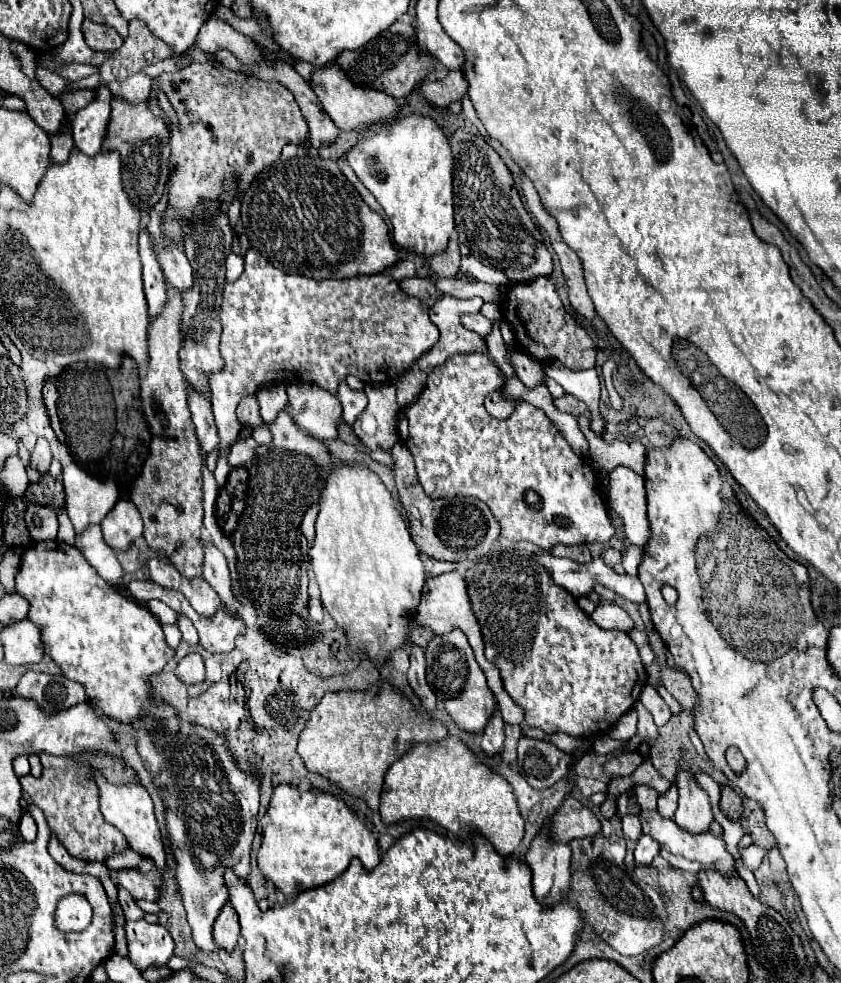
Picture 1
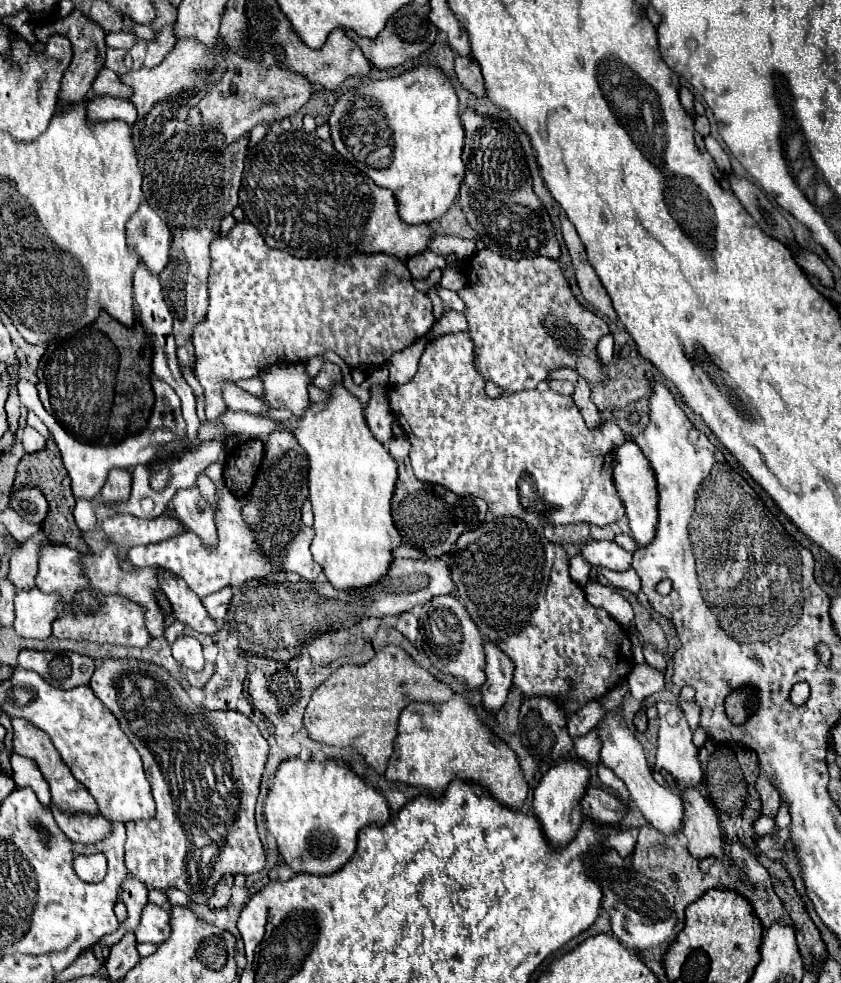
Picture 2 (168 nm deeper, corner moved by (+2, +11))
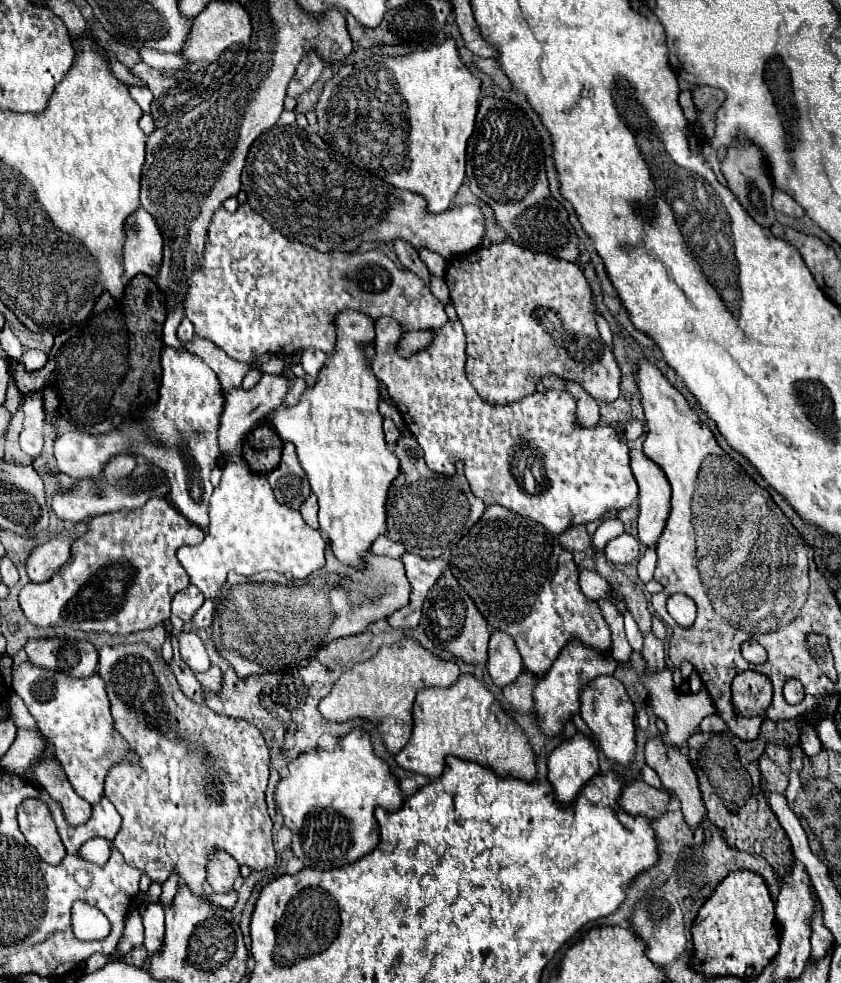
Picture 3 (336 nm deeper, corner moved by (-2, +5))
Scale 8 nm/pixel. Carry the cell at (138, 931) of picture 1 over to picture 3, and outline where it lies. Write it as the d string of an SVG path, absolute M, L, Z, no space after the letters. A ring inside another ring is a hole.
M162 904L146 906L144 930L146 930L144 948L148 950L148 954L152 954L162 946L162 938L164 938L164 906Z

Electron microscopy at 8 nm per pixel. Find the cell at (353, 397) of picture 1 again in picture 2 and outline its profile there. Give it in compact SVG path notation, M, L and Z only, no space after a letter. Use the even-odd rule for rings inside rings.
M324 362L324 366L320 368L318 376L314 378L314 384L328 392L328 388L332 388L336 382L340 382L340 378L342 378L340 366L336 366L334 362Z

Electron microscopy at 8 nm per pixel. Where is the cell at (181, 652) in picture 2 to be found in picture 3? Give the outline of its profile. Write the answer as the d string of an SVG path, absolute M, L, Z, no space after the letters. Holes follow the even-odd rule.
M182 632L178 636L180 642L180 656L194 672L206 672L210 668L208 652L202 638L194 632Z

